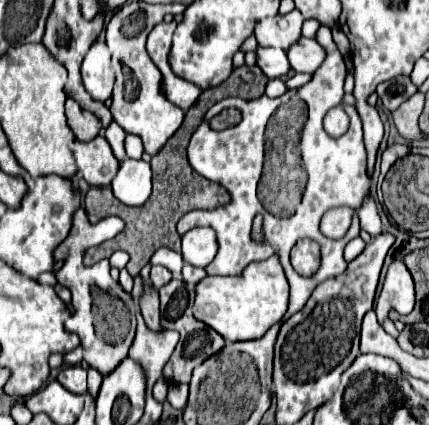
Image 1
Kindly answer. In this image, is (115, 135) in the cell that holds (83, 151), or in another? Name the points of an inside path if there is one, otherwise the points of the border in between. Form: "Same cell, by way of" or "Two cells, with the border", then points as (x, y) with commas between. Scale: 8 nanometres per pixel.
Two cells, with the border (104, 135), (106, 137), (106, 140), (108, 141), (108, 144), (110, 144), (110, 148), (112, 148), (114, 156), (119, 161)

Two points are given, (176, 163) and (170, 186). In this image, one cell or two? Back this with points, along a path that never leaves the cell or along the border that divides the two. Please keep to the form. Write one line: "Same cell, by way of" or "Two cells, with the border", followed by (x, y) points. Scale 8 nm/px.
Same cell, by way of (172, 175)

